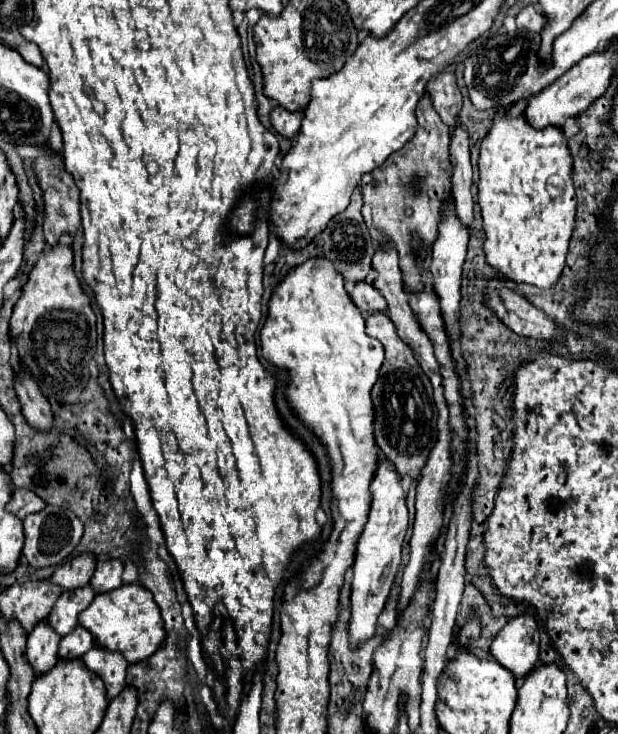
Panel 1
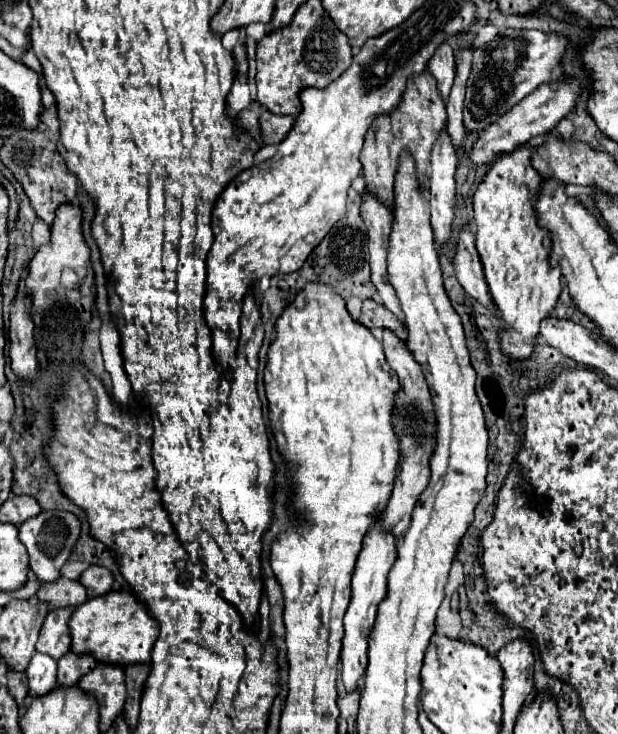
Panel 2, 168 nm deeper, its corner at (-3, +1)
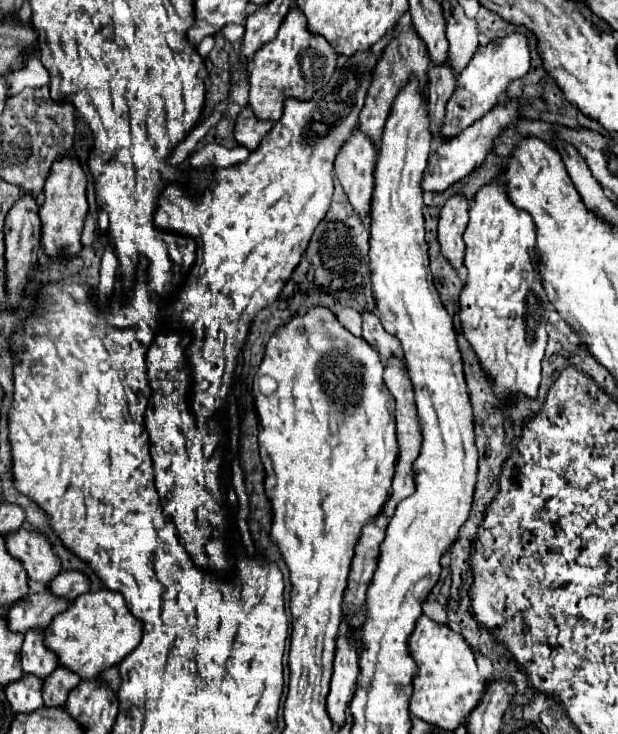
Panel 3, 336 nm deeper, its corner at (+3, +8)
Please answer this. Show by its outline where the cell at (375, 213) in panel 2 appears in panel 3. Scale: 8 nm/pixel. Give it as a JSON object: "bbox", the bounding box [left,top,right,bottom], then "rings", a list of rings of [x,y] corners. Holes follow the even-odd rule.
{"bbox":[335,129,377,223],"rings":[[[355,129],[347,145],[343,145],[339,159],[335,159],[335,175],[339,177],[349,203],[361,221],[367,223],[371,215],[371,199],[375,191],[375,161],[377,149]]]}

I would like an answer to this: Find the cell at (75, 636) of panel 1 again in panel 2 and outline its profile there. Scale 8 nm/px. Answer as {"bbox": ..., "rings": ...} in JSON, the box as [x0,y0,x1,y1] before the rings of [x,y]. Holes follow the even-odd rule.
{"bbox":[57,652,97,688],"rings":[[[73,652],[65,654],[59,662],[59,672],[57,672],[57,684],[67,688],[79,682],[81,676],[85,676],[85,672],[91,672],[93,666],[97,666],[97,662],[93,660],[93,656],[77,656]]]}

